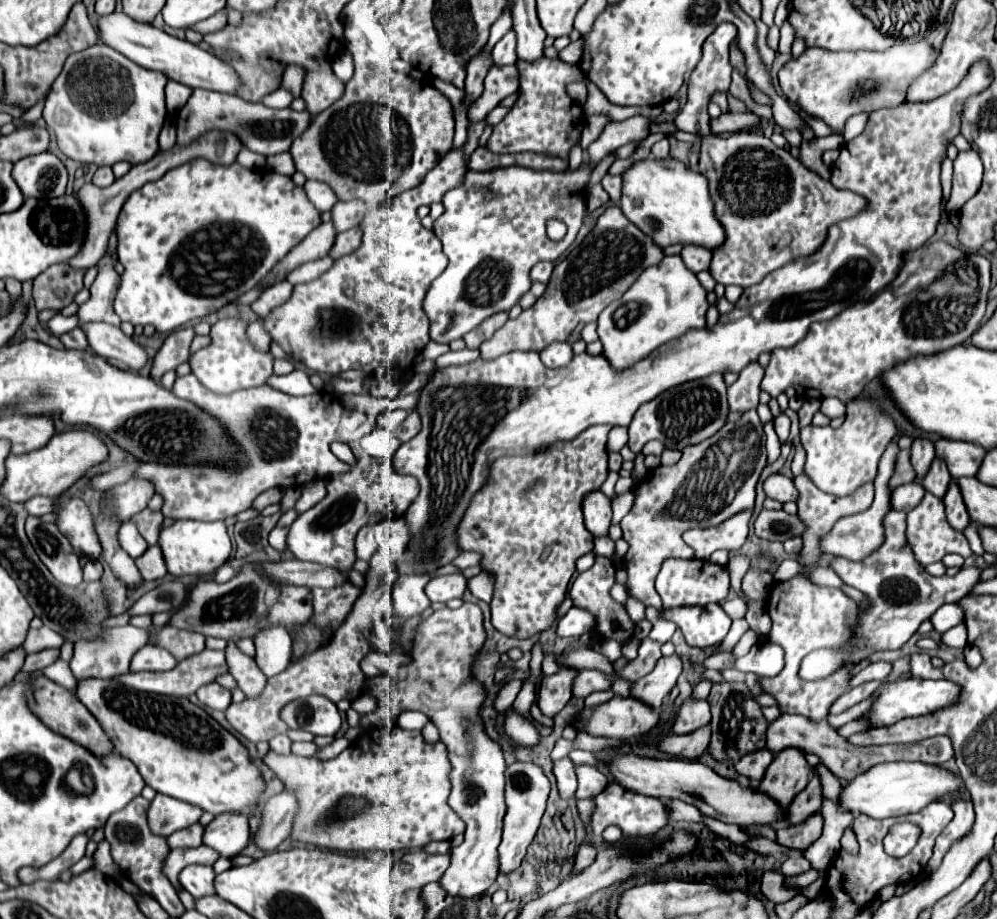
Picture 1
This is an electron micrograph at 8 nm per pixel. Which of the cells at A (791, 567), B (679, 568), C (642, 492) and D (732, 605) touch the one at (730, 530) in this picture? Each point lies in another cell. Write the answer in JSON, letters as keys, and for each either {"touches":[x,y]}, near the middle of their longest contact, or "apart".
{"A":"apart","B":{"touches":[701,559]},"C":{"touches":[708,527]},"D":"apart"}

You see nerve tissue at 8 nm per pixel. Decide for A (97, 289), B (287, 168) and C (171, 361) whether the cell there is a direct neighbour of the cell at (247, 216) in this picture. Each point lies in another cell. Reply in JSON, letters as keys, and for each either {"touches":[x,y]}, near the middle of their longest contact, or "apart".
{"A":{"touches":[113,301]},"B":{"touches":[277,172]},"C":{"touches":[178,327]}}

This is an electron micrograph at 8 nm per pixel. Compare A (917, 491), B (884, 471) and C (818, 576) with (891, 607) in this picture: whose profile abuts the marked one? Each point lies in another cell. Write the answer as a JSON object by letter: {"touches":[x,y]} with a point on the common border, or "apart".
{"A":{"touches":[900,510]},"B":{"touches":[874,549]},"C":{"touches":[839,576]}}

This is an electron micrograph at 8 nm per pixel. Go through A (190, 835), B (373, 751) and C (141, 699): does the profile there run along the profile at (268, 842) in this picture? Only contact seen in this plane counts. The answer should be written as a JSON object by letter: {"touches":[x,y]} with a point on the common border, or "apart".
{"A":"apart","B":{"touches":[297,810]},"C":{"touches":[261,810]}}

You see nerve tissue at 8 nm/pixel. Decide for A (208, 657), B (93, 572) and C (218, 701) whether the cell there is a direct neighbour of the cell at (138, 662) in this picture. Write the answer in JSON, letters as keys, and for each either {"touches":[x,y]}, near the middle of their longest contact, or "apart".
{"A":{"touches":[153,670]},"B":"apart","C":"apart"}

